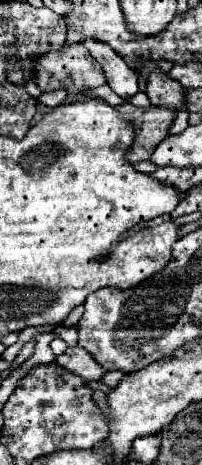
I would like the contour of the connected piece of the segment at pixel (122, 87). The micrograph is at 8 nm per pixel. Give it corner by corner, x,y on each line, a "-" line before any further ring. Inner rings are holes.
85,38
81,44
103,66
107,84
113,88
115,94
119,94
123,100
137,94
137,90
139,90
137,72
133,68
129,68
127,62
119,54
115,54
115,50
109,50
109,46
105,46
105,42
99,42
95,38

